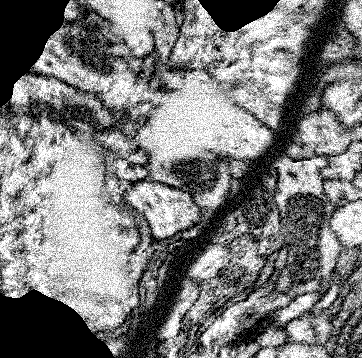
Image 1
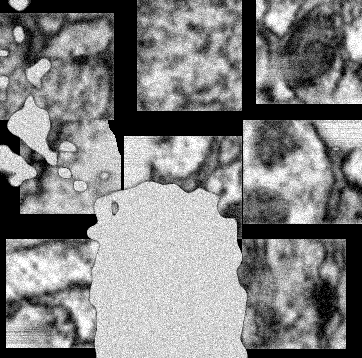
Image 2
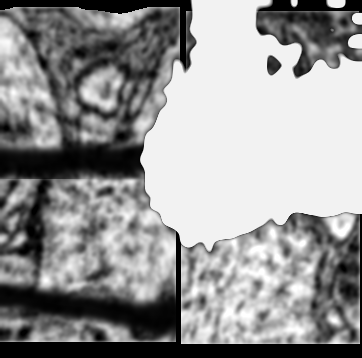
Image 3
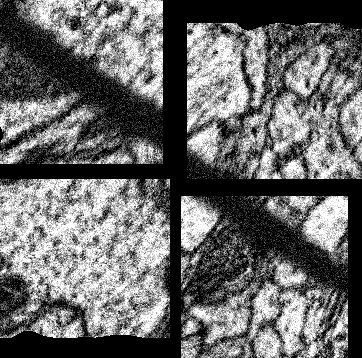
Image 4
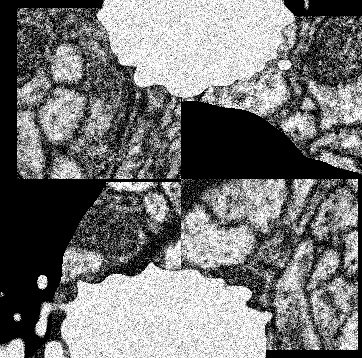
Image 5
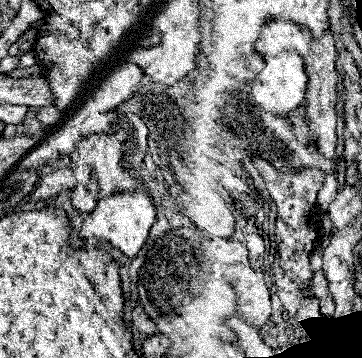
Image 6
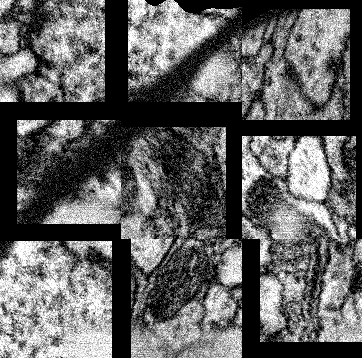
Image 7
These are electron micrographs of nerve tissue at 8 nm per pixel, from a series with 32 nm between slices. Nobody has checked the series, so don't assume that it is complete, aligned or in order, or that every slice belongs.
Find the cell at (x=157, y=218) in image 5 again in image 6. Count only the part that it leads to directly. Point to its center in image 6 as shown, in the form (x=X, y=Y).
(x=12, y=114)

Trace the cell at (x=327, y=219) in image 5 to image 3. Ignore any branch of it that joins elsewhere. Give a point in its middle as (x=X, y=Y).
(x=95, y=130)

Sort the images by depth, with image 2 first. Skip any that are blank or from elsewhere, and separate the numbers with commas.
2, 6, 3, 1, 7, 4, 5

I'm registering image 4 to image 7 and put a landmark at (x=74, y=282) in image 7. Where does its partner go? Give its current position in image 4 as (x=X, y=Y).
(x=132, y=229)

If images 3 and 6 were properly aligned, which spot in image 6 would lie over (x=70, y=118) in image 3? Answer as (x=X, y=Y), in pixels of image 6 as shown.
(x=202, y=19)

